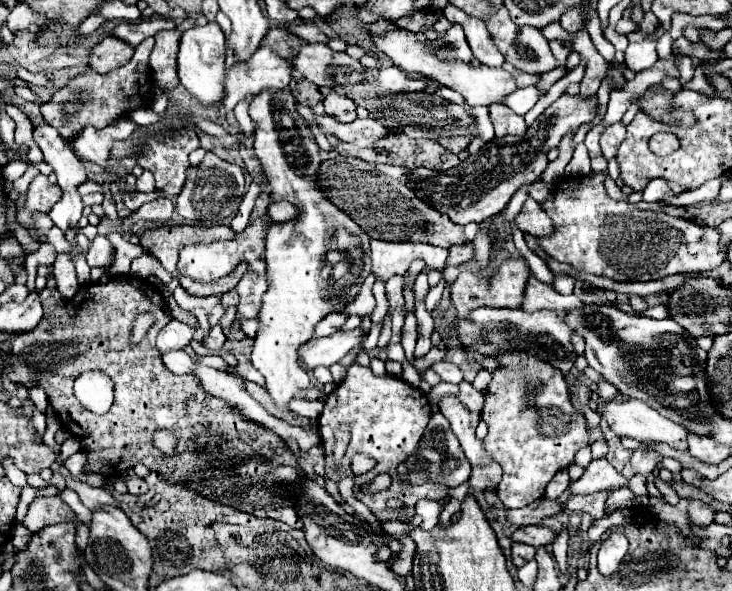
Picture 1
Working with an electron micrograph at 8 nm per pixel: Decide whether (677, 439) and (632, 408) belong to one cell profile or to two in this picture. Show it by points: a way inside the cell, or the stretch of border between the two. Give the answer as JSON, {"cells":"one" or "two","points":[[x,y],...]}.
{"cells":"one","points":[[655,429]]}

